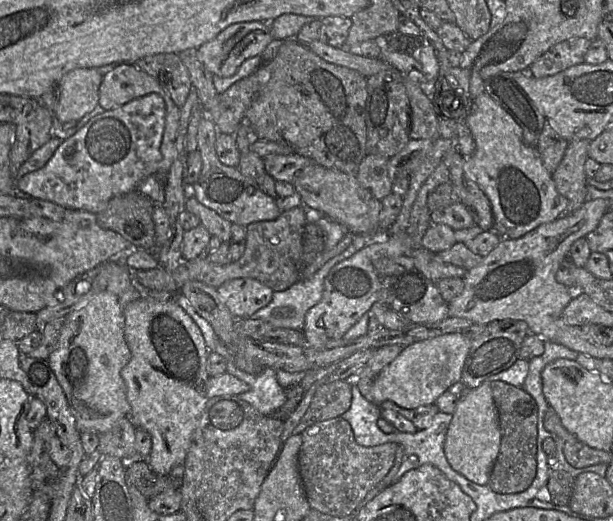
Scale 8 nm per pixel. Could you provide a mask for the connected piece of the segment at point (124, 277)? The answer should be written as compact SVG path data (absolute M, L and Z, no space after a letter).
M115 258L102 263L89 292L71 306L71 311L64 317L58 343L47 360L65 393L80 433L91 431L101 434L113 428L122 418L130 417L131 407L121 376L122 368L131 359L131 351L124 336L124 308L143 295L143 290L134 278L134 271L124 261Z

